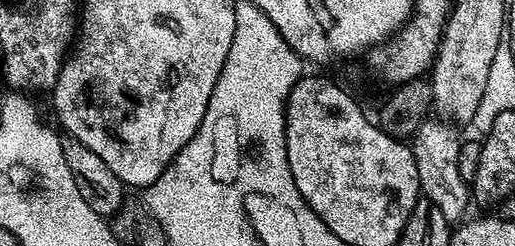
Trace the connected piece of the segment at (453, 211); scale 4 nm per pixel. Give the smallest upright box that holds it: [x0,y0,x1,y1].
[412,117,472,224]

